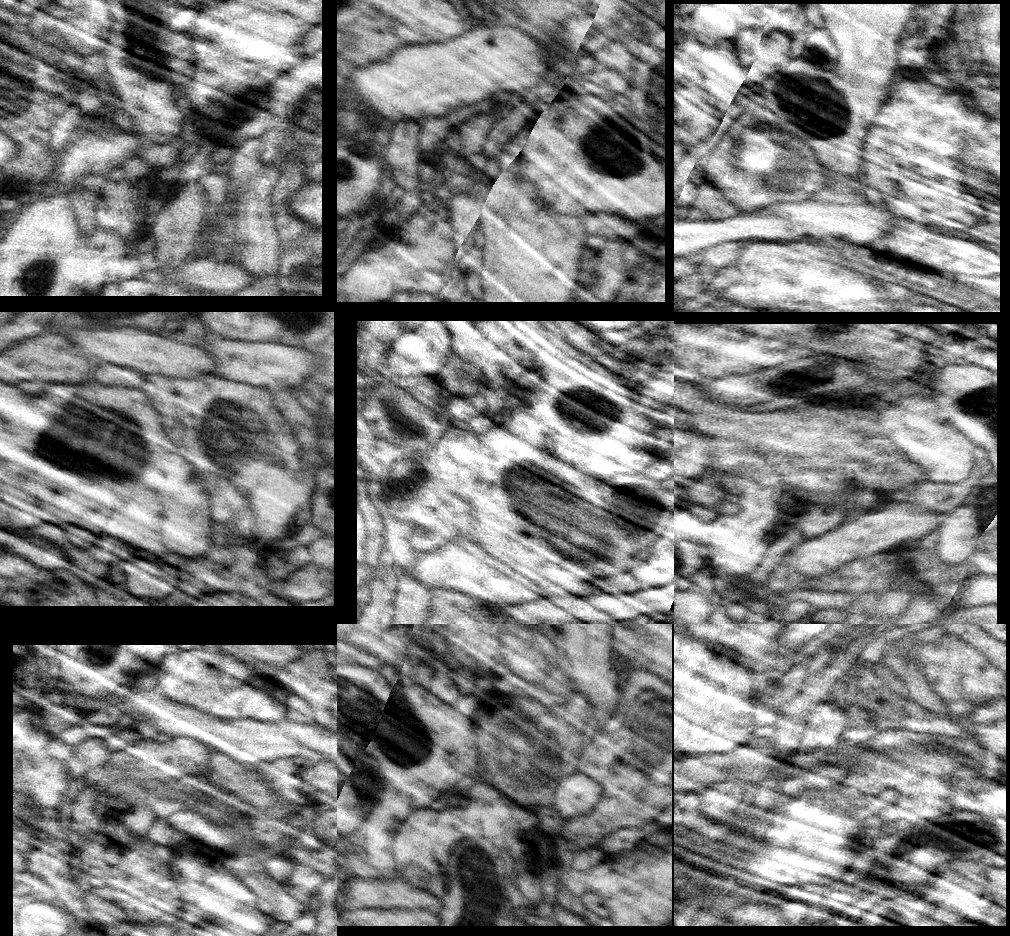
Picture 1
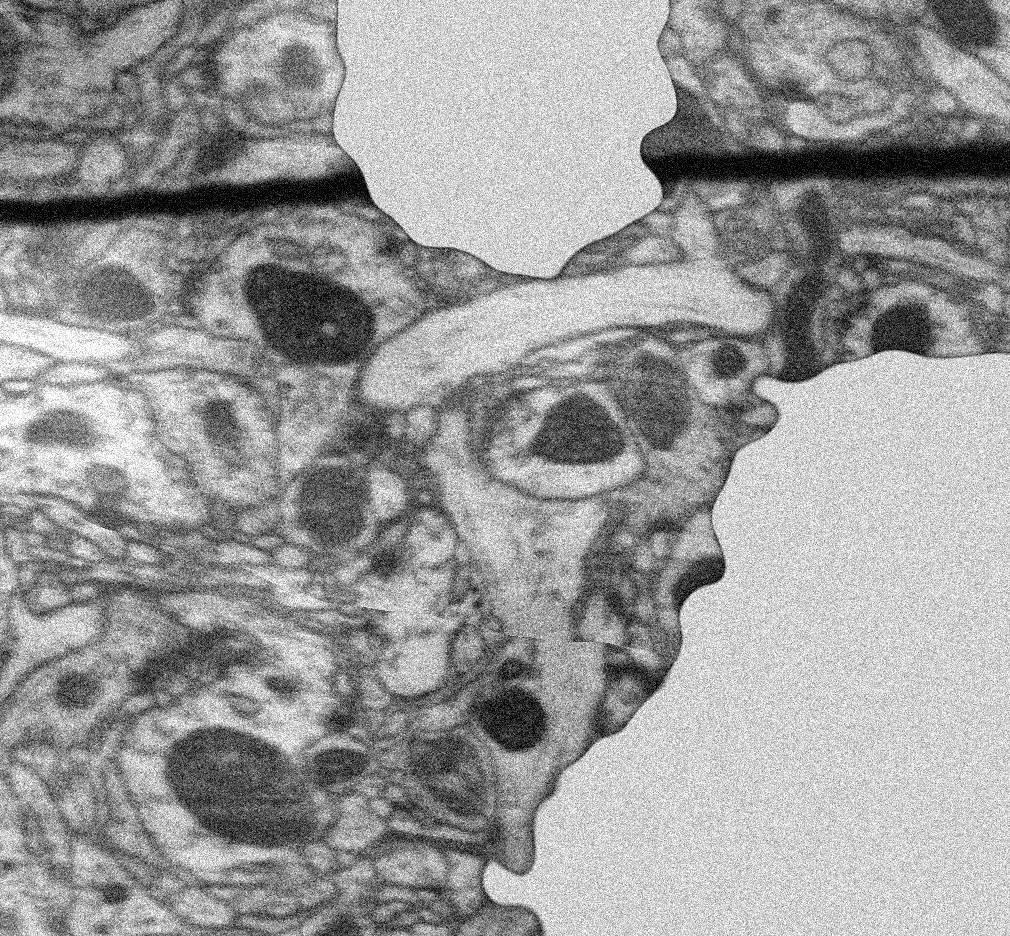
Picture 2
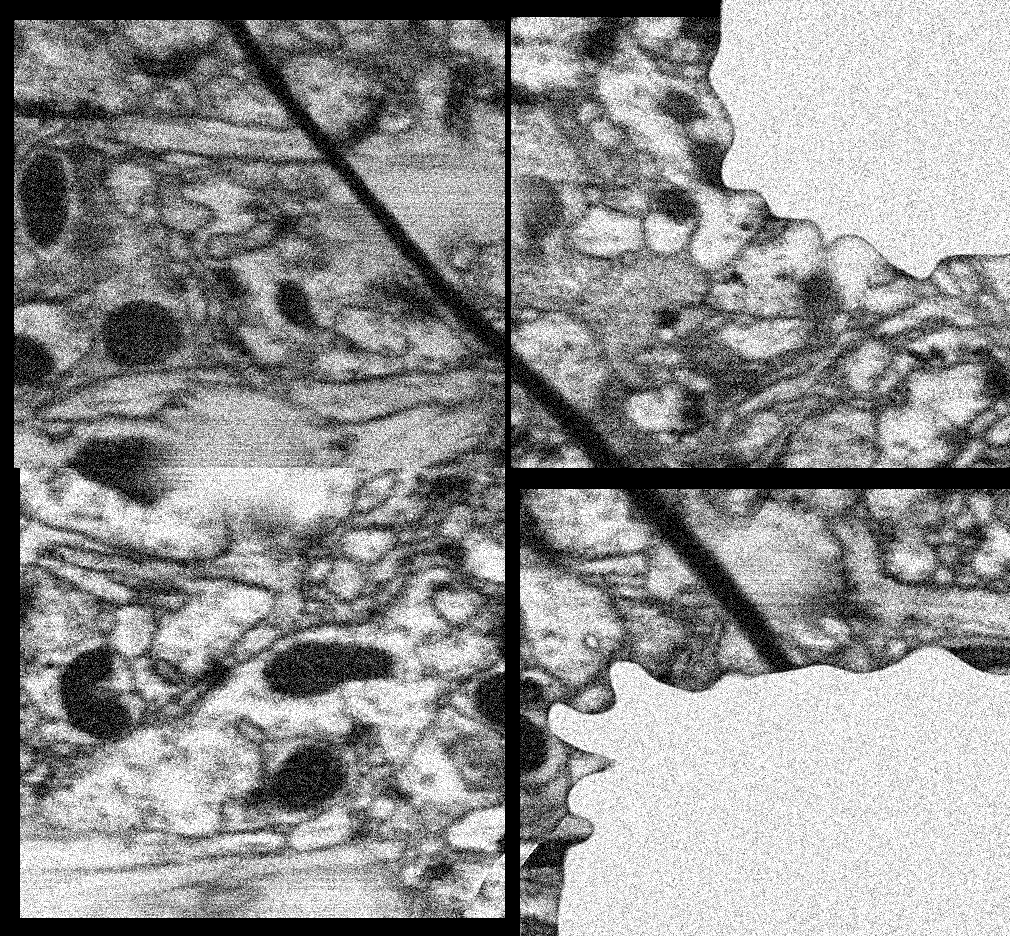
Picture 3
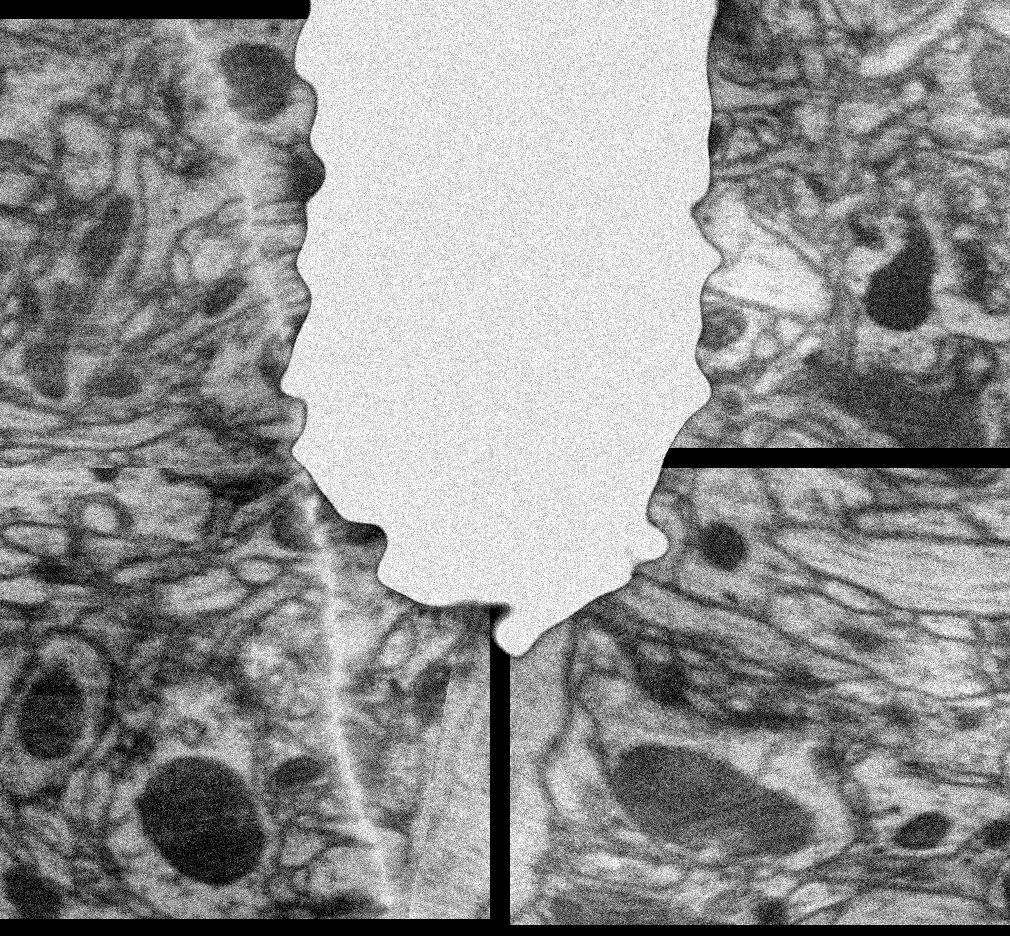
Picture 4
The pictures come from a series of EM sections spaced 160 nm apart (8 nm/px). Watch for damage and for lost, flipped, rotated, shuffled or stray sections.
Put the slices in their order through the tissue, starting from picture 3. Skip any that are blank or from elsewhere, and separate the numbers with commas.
3, 1, 2, 4

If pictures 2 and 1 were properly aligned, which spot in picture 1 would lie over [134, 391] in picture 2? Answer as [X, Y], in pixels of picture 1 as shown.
[142, 395]

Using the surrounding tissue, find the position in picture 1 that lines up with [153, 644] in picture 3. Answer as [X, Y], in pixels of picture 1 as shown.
[457, 361]

